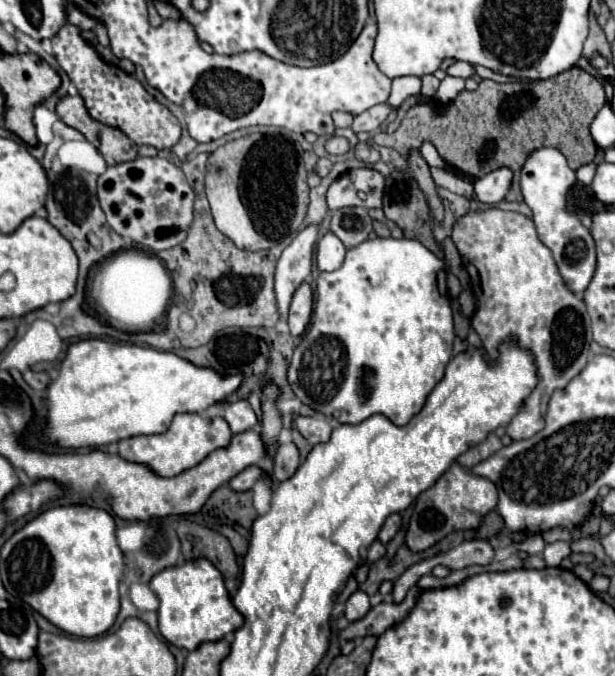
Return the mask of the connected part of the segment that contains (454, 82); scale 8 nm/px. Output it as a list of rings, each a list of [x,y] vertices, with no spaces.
[[[445,77],[437,89],[437,93],[433,95],[435,103],[439,105],[447,105],[451,103],[461,91],[465,89],[465,79],[459,79],[459,77]]]

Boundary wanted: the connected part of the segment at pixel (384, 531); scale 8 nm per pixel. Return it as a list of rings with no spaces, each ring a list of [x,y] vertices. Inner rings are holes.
[[[389,515],[389,517],[387,517],[387,521],[385,521],[385,525],[381,527],[379,541],[381,541],[383,545],[387,545],[387,543],[393,539],[393,535],[397,533],[399,525],[401,525],[401,517],[399,517],[399,515]]]

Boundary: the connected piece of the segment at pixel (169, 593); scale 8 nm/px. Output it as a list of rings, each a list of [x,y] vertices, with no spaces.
[[[191,559],[183,565],[167,567],[149,581],[151,591],[159,597],[159,631],[175,647],[193,651],[205,641],[219,641],[243,625],[243,615],[231,603],[223,585],[223,575],[207,559]]]

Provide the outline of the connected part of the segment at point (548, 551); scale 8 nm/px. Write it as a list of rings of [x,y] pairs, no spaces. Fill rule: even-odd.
[[[567,541],[549,543],[549,545],[545,545],[545,551],[543,551],[543,559],[545,559],[547,567],[559,567],[561,559],[565,559],[569,555],[571,555],[571,547]]]

